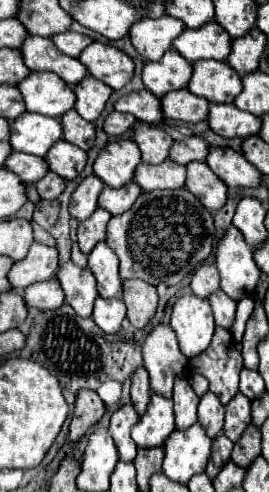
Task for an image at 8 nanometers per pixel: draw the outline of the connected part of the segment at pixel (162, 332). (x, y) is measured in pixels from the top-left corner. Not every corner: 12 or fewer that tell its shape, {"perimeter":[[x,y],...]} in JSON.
{"perimeter":[[155,327],[143,343],[151,391],[171,399],[189,359],[171,327]]}

